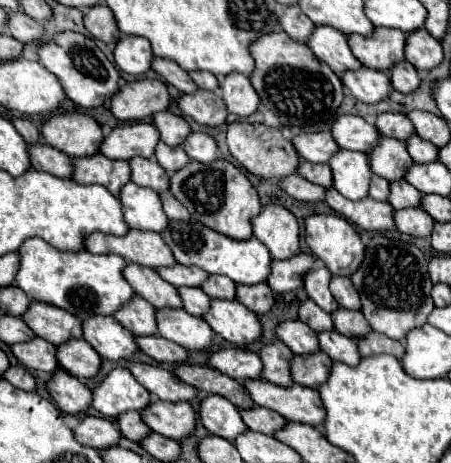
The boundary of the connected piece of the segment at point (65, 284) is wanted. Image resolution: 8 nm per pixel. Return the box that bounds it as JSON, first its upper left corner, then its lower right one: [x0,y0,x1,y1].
[16,239,134,319]

